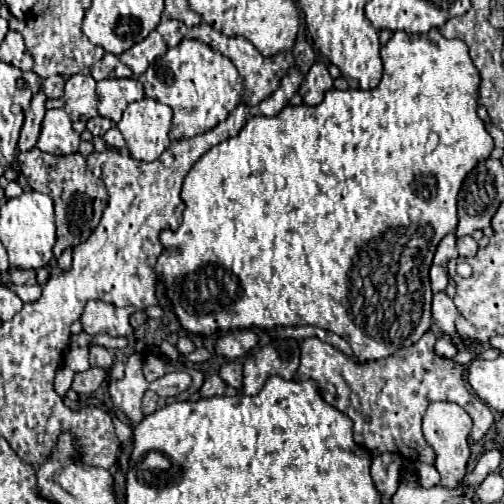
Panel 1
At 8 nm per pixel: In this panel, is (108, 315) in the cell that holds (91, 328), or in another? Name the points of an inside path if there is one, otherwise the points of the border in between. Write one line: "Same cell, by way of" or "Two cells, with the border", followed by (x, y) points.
Same cell, by way of (100, 317)

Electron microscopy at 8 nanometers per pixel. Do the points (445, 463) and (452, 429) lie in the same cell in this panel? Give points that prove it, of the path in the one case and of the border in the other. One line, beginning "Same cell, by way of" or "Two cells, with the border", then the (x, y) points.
Same cell, by way of (450, 446)

